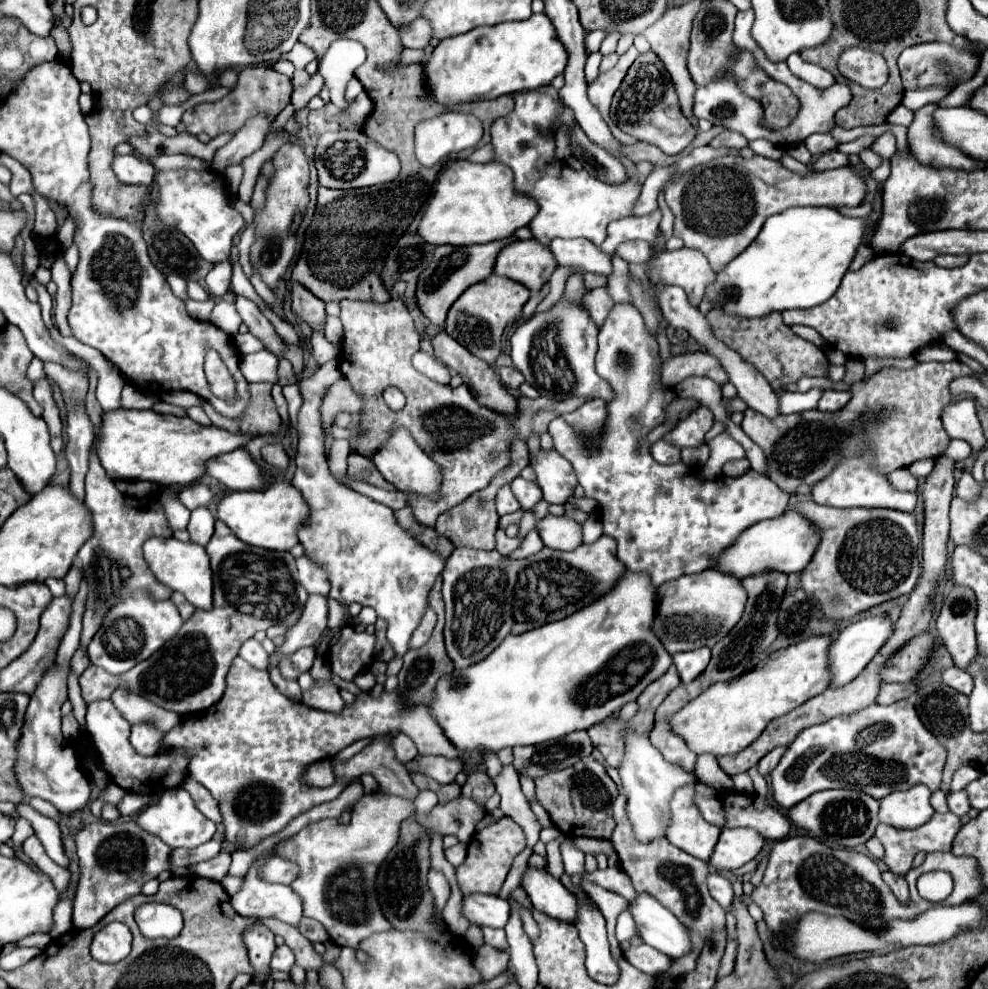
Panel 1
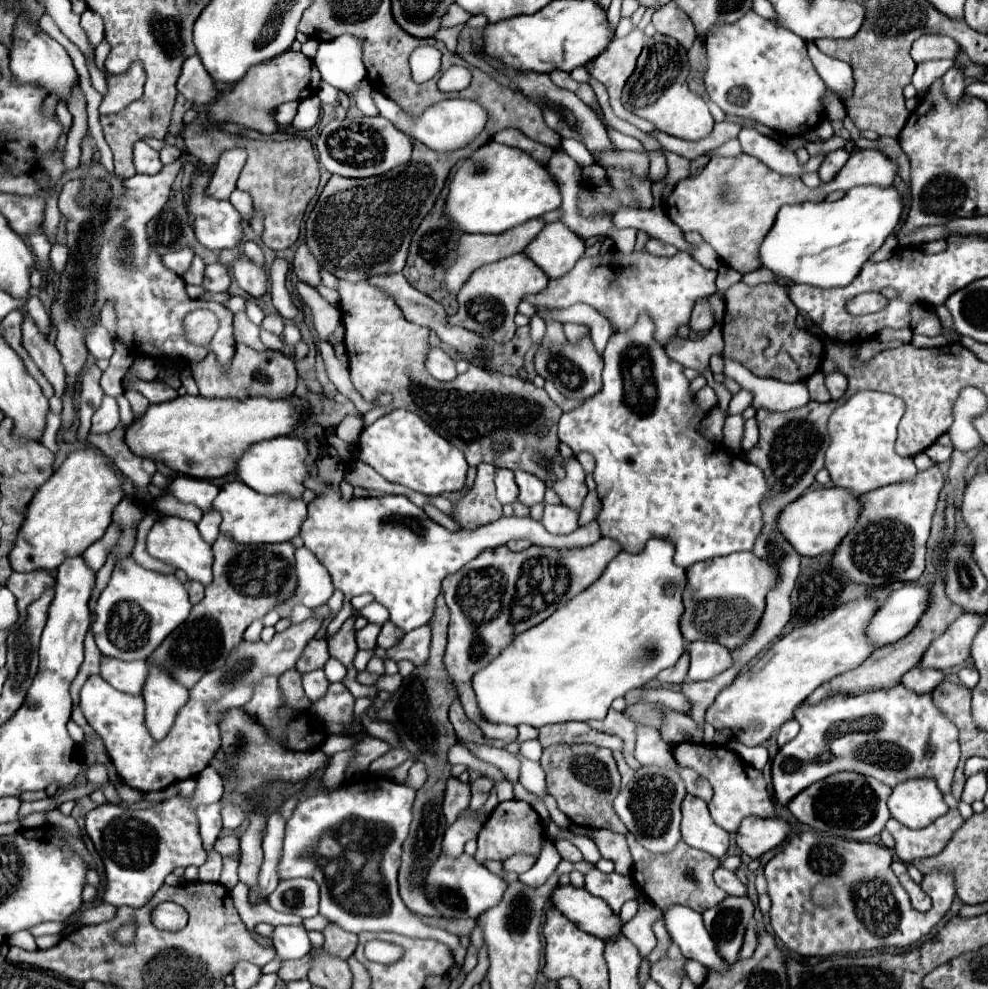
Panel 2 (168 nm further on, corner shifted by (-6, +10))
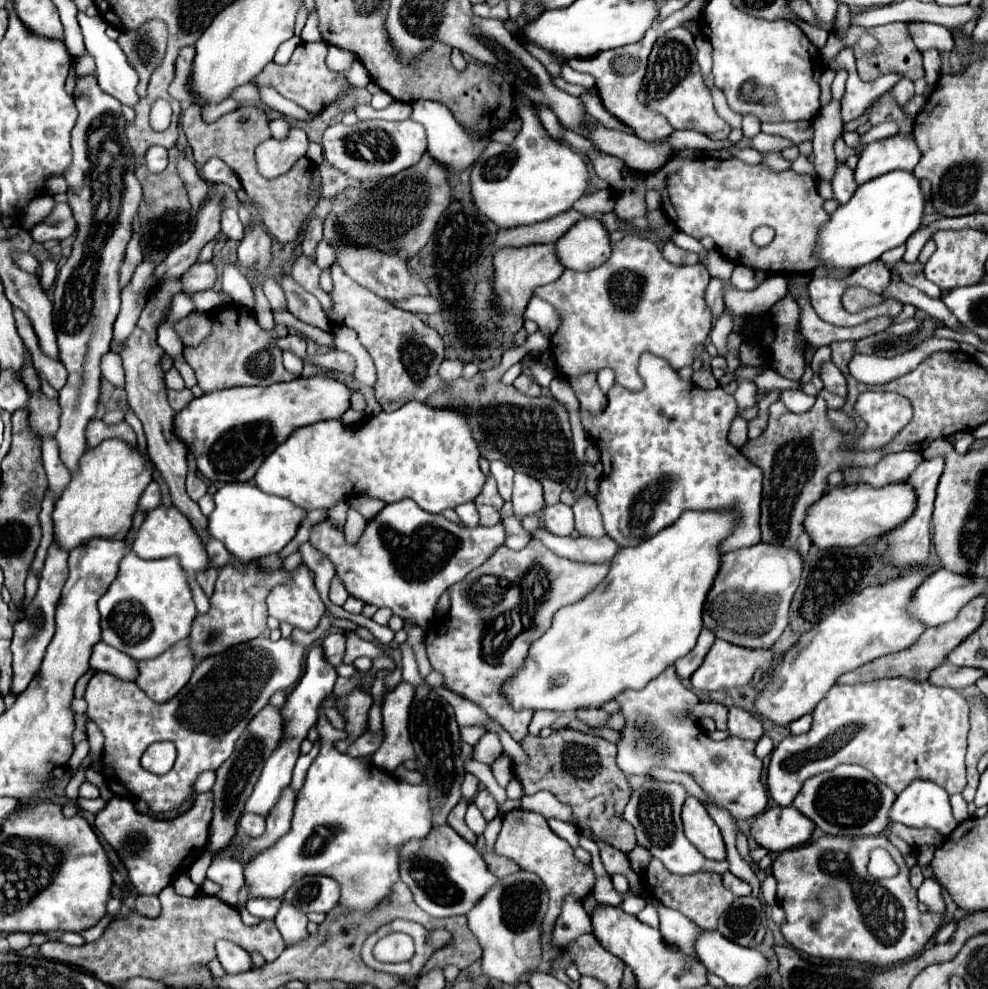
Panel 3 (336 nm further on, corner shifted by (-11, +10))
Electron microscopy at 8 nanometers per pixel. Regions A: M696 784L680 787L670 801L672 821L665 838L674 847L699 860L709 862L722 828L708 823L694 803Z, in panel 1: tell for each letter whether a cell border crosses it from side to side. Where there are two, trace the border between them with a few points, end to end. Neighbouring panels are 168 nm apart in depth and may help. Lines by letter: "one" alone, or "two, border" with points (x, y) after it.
A: one

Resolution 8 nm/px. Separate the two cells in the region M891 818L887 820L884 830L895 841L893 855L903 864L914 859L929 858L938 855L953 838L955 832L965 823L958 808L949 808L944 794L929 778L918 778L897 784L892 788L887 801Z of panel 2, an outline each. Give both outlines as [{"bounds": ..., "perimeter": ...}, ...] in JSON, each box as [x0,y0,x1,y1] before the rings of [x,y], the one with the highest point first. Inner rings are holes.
[{"bounds":[887,778,950,830],"perimeter":[[[929,778],[897,784],[892,788],[887,806],[891,818],[913,830],[931,825],[950,809],[942,791]]]},{"bounds":[884,808,965,864],"perimeter":[[[950,808],[934,823],[922,829],[908,829],[899,821],[889,818],[884,830],[888,831],[895,841],[895,859],[907,864],[914,859],[929,858],[941,853],[965,821],[958,808]]]}]

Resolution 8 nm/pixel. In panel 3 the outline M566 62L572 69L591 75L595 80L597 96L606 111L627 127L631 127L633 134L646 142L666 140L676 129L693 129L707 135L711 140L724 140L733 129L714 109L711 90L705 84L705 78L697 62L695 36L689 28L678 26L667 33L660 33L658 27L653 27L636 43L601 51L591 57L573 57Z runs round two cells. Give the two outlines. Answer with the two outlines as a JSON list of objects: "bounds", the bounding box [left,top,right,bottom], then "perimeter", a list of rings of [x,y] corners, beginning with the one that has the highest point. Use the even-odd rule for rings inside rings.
[{"bounds":[638,26,733,140],"perimeter":[[[678,26],[667,33],[660,33],[650,52],[638,99],[666,117],[674,130],[693,129],[711,140],[724,140],[733,128],[716,113],[710,92],[697,62],[695,36],[689,28]]]},{"bounds":[566,27,674,142],"perimeter":[[[653,27],[646,31],[640,41],[631,43],[631,45],[601,51],[591,57],[573,57],[566,61],[572,69],[589,74],[594,78],[597,96],[599,96],[606,111],[626,124],[627,127],[631,127],[633,134],[646,142],[666,140],[674,131],[666,117],[650,109],[638,99],[638,92],[648,68],[650,52],[652,52],[653,45],[656,44],[659,35],[658,27]]]}]

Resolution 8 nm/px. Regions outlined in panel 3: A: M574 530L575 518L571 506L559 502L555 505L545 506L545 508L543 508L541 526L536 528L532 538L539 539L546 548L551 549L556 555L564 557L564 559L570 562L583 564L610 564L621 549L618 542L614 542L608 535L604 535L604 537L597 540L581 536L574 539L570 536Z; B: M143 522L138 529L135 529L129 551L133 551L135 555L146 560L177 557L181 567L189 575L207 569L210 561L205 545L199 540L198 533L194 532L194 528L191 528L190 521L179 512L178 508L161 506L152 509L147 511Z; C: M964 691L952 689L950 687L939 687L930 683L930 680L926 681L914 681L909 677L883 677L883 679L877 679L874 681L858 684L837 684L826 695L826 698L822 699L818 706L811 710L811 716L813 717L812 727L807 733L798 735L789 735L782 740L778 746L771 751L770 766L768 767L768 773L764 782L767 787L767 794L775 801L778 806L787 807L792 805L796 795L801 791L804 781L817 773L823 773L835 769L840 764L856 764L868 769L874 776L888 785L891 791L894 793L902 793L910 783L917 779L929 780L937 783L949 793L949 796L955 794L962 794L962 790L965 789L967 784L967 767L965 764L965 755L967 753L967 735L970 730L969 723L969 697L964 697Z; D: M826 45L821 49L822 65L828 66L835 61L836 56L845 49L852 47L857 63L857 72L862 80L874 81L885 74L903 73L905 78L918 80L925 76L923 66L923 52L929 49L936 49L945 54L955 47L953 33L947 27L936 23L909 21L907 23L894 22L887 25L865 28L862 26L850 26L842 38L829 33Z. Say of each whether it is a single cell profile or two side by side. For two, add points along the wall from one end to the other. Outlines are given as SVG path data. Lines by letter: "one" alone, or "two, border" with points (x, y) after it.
A: two, border (540, 526), (545, 527), (554, 534), (569, 536)
B: one
C: one
D: two, border (907, 24), (909, 36), (915, 46), (922, 52)

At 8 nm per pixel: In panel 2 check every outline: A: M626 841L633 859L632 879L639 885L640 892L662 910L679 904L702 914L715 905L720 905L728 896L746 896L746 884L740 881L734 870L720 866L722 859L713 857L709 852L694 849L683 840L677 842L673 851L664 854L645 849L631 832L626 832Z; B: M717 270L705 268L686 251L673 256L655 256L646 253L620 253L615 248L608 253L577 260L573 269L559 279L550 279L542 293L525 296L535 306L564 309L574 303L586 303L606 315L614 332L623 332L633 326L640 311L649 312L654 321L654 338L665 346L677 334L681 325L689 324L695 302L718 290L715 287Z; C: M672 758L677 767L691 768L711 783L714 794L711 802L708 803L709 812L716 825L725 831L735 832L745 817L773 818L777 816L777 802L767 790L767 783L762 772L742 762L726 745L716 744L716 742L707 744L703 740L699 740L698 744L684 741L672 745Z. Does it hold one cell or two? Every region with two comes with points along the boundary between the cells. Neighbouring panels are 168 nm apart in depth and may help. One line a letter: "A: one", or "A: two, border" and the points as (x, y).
A: two, border (719, 865), (713, 871), (713, 880), (727, 896)
B: one
C: one

